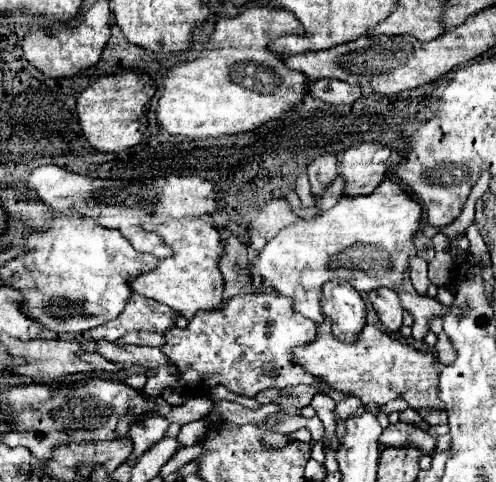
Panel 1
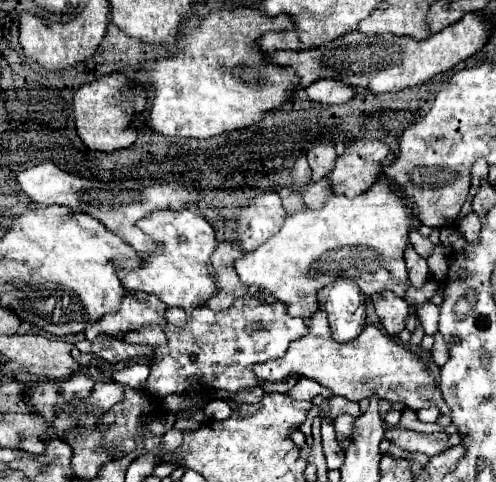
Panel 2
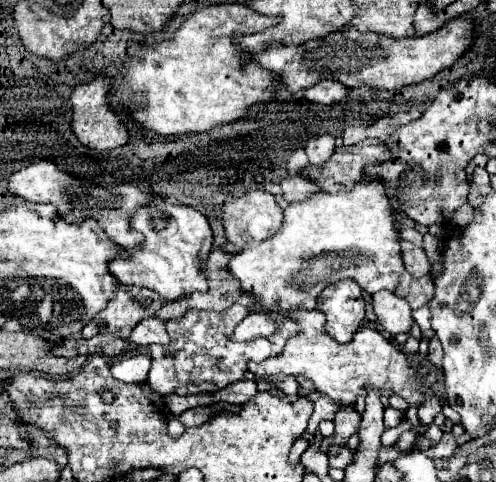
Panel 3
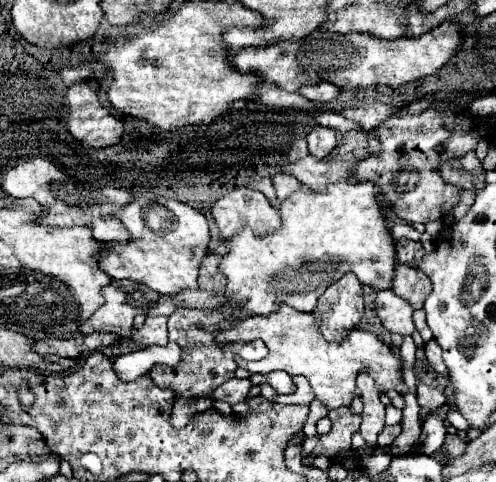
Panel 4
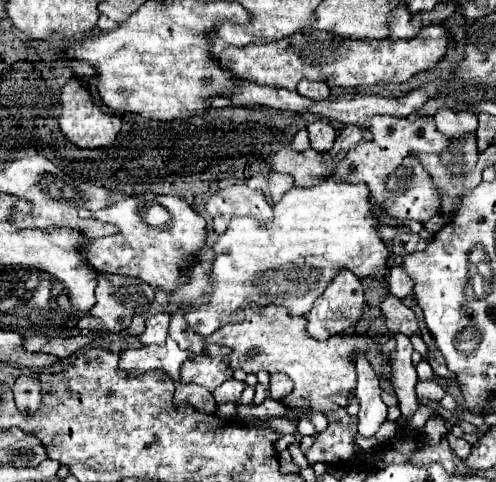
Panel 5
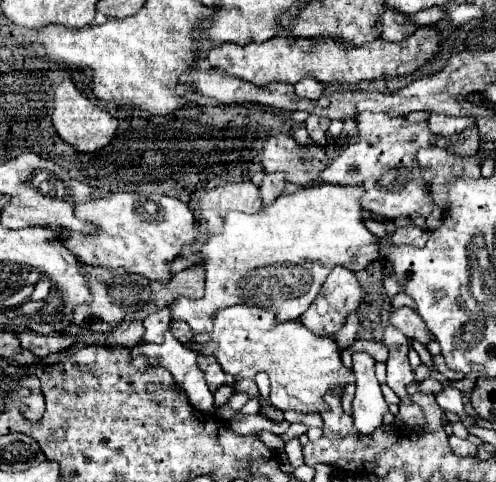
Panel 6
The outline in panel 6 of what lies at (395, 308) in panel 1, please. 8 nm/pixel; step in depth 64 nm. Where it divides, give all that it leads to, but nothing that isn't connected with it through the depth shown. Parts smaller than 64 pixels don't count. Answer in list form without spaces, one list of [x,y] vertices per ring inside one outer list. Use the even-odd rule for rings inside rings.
[[[398,308],[390,312],[390,322],[410,340],[418,340],[424,346],[428,346],[428,342],[434,338],[432,332],[428,330],[428,326],[424,324],[424,320],[420,320],[418,312],[412,308]]]

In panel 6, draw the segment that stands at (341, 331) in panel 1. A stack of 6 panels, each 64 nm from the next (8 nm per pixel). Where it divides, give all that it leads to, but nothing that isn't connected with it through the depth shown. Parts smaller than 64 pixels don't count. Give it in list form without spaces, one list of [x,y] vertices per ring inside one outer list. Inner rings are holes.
[[[336,266],[328,274],[310,308],[298,320],[316,336],[332,336],[332,332],[342,328],[346,316],[358,310],[360,300],[362,290],[356,274],[348,268]]]

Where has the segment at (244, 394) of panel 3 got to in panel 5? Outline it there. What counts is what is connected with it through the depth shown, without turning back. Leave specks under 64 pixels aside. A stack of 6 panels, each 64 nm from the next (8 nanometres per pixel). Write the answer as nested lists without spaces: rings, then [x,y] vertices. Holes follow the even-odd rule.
[[[226,380],[220,388],[214,390],[214,398],[218,404],[224,404],[224,402],[238,402],[242,390],[244,390],[244,382],[238,382],[238,380]]]

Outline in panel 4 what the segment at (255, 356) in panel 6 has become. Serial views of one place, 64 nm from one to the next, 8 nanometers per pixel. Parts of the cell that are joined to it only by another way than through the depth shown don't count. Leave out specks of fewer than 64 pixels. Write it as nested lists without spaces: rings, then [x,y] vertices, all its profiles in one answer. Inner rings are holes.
[[[286,304],[280,306],[278,312],[272,312],[268,316],[258,316],[252,314],[246,318],[246,322],[238,328],[222,330],[216,334],[218,342],[254,342],[262,340],[270,352],[266,358],[258,362],[244,362],[242,358],[236,356],[236,364],[240,368],[246,368],[248,372],[272,372],[272,370],[284,370],[290,376],[306,376],[310,382],[316,400],[320,400],[328,410],[340,408],[340,406],[350,406],[352,398],[358,394],[356,392],[356,376],[360,370],[368,370],[368,374],[376,380],[378,390],[398,390],[400,394],[408,392],[406,386],[402,384],[400,376],[400,358],[396,358],[384,342],[380,342],[374,334],[364,332],[364,330],[354,330],[350,336],[346,336],[342,342],[328,342],[320,332],[316,332],[316,320],[312,314],[298,312]]]

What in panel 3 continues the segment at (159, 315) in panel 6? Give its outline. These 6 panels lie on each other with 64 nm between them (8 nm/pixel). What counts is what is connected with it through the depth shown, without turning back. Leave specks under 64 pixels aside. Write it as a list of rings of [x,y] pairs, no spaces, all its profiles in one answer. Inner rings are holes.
[[[146,318],[142,320],[130,334],[128,338],[136,346],[152,346],[152,344],[162,344],[168,346],[168,332],[166,332],[166,322],[160,318]]]

